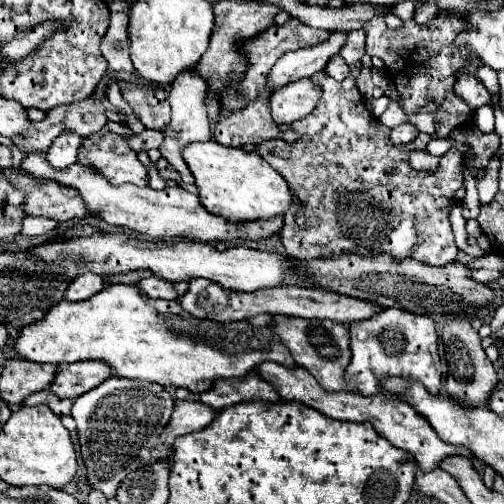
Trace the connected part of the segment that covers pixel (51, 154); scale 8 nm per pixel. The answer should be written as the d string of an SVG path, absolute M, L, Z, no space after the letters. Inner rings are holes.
M63 131L63 133L53 141L53 145L51 145L49 151L47 151L49 163L53 163L53 167L57 167L57 169L69 167L71 163L77 161L77 151L79 151L81 143L83 143L81 135L73 133L73 131Z

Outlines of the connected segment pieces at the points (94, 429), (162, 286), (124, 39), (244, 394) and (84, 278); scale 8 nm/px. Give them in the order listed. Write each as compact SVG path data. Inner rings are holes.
M109 377L75 399L71 417L77 421L81 443L81 457L87 467L87 479L93 489L105 495L115 495L121 479L129 469L137 469L153 459L165 459L171 453L169 445L157 443L165 423L169 423L173 397L163 387L149 387L149 383L133 383L131 379Z
M149 277L149 279L141 279L139 289L149 295L149 297L159 297L159 299L177 299L177 293L173 289L173 285L165 279L159 277Z
M125 11L111 13L111 23L101 39L101 53L107 59L107 73L133 73L129 59L129 15Z
M255 373L237 379L217 379L211 389L199 395L201 403L211 409L223 409L241 401L279 401L279 393Z
M83 273L69 283L69 287L65 291L65 299L67 301L83 301L83 299L89 299L95 293L99 293L103 287L105 287L103 277L99 277L97 273Z

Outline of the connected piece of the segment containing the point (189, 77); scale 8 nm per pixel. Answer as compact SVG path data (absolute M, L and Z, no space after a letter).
M185 71L181 75L177 75L177 79L171 83L171 95L169 95L169 103L171 103L171 123L167 125L165 129L165 141L161 145L161 155L173 165L173 169L181 175L183 183L195 183L193 179L193 173L189 171L181 151L183 147L191 145L191 143L203 143L203 141L211 141L211 125L209 125L209 119L207 119L207 111L205 111L205 81L191 73L191 71Z

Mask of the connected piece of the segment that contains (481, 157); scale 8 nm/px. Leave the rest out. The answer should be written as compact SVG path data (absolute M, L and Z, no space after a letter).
M475 125L459 127L449 137L459 143L469 143L473 147L473 151L475 151L475 161L471 165L473 175L477 175L477 169L481 169L489 163L493 151L499 147L499 137L495 133L481 133Z

